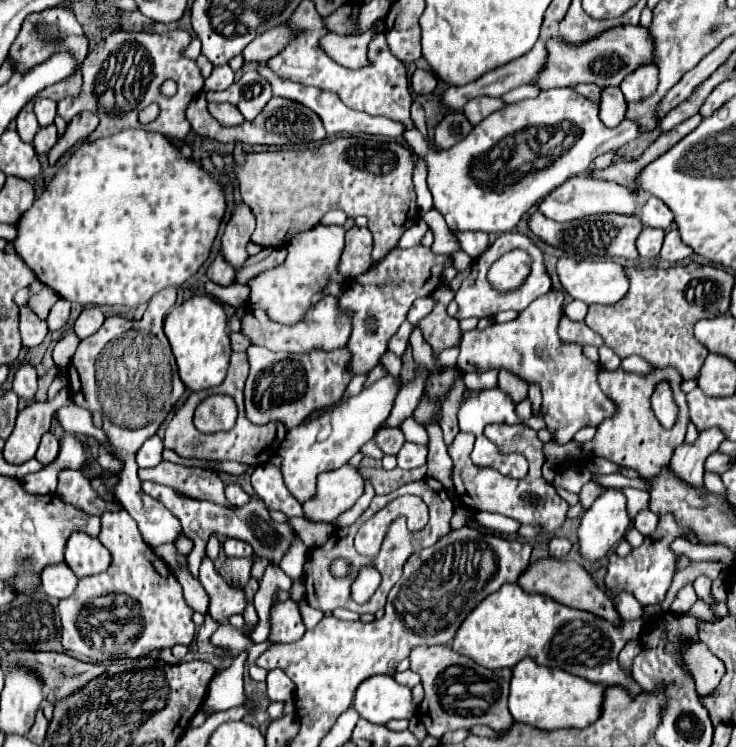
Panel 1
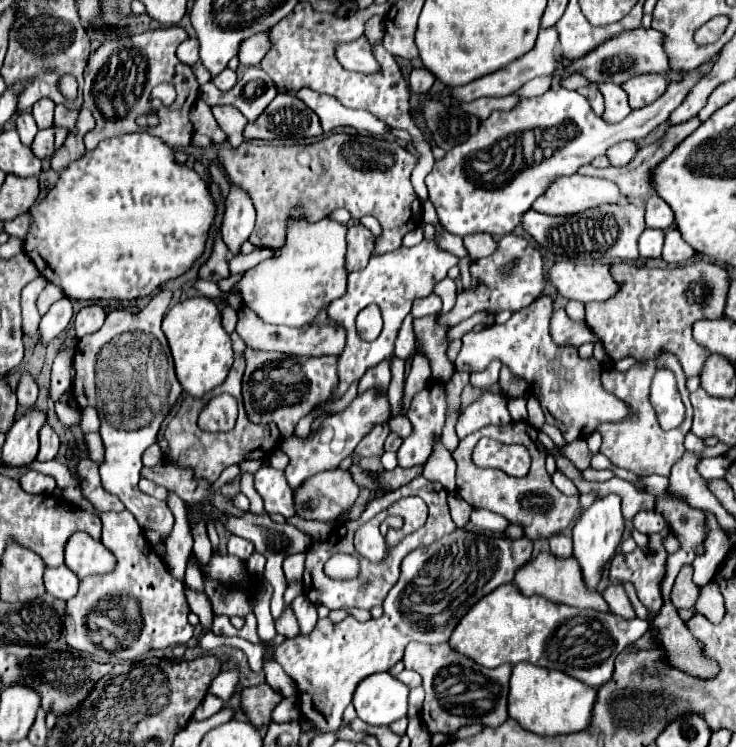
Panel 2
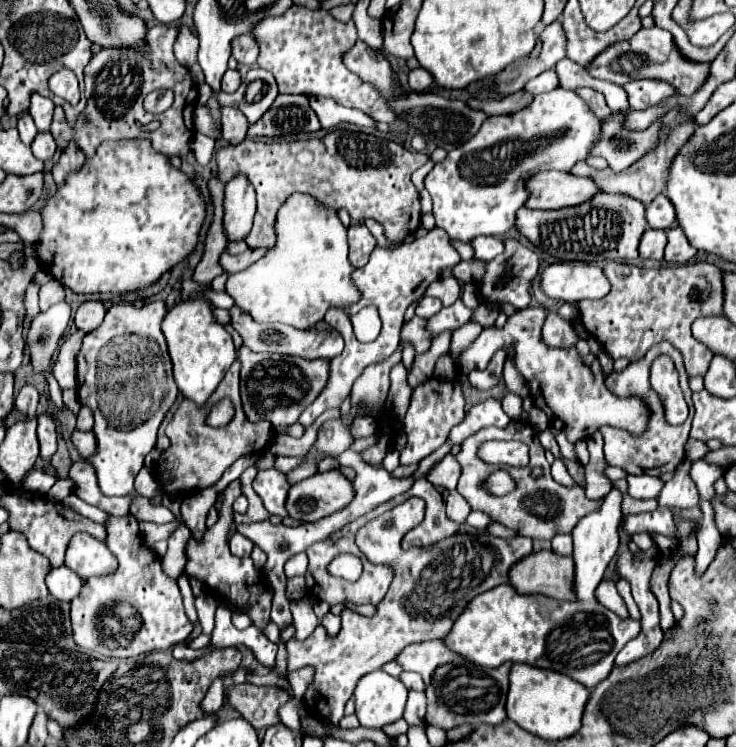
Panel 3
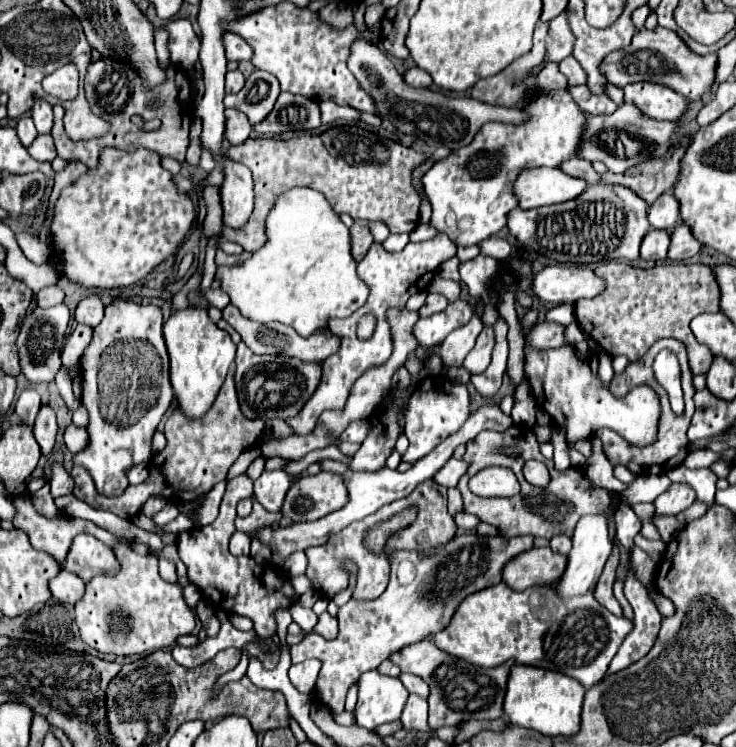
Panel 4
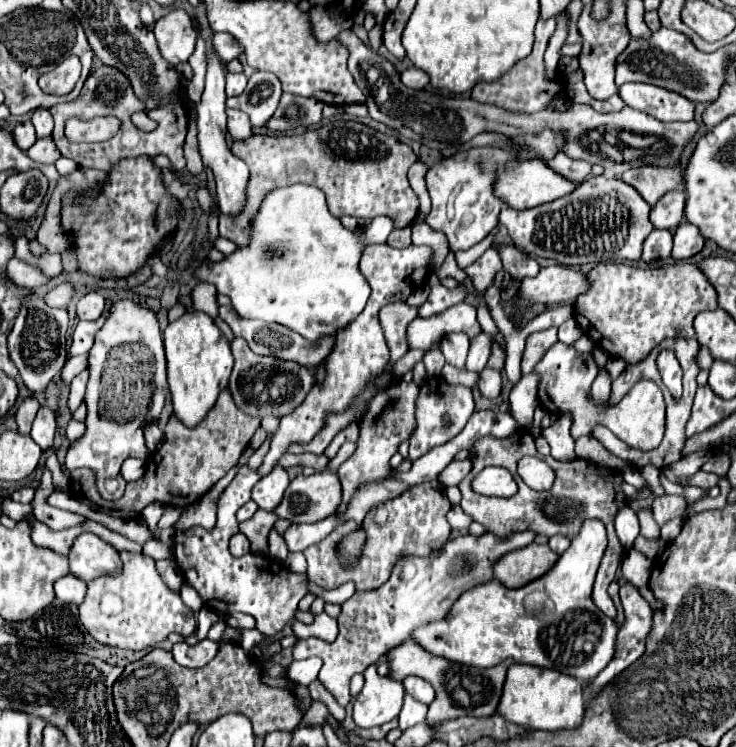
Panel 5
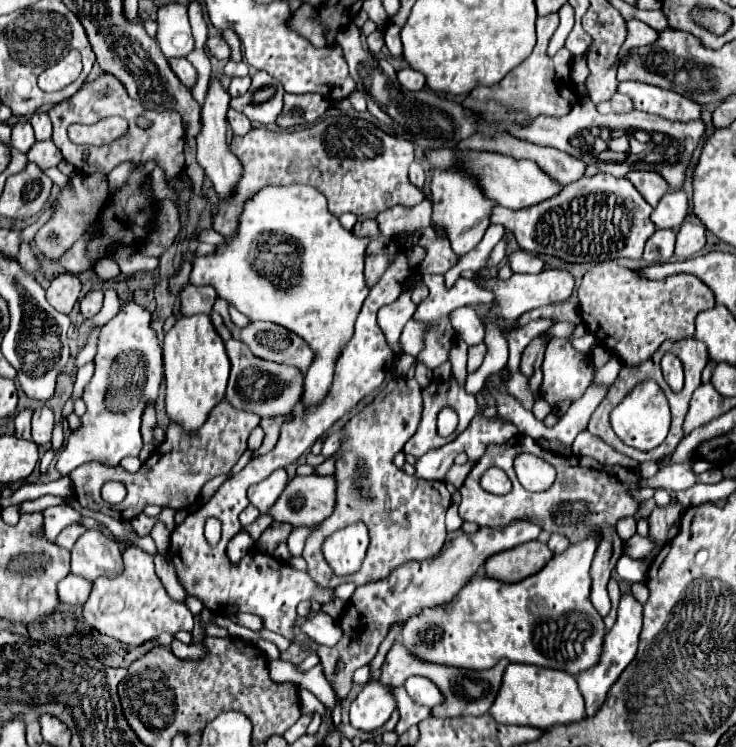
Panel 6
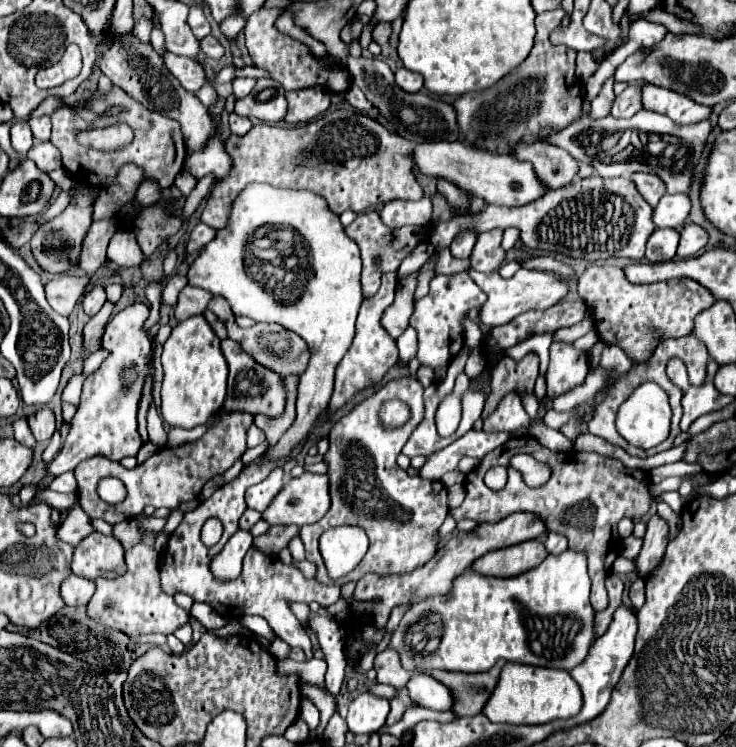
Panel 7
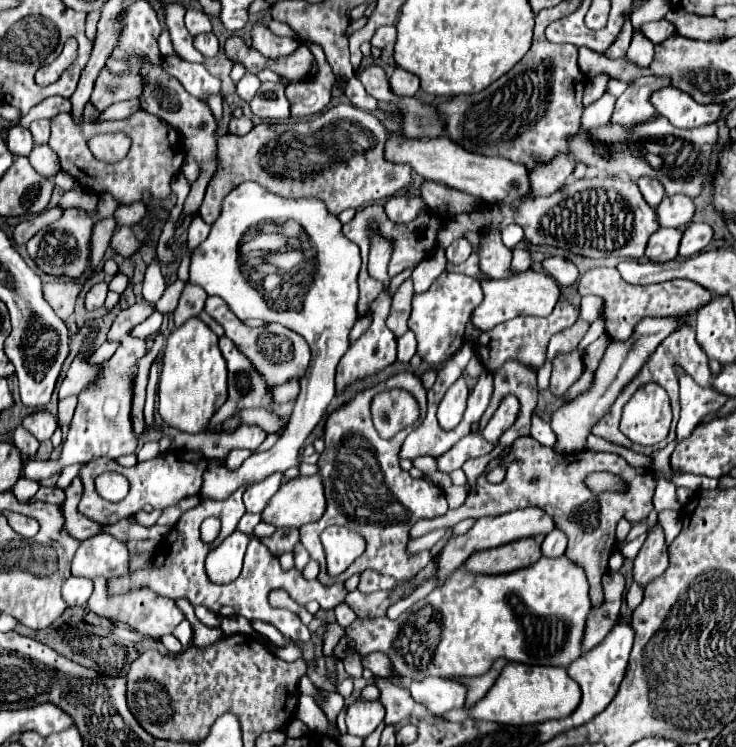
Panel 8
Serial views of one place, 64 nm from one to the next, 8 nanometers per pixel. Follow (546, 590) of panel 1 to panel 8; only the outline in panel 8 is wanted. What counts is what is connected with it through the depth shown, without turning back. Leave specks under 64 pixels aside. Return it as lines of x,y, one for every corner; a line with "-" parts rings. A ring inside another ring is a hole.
524,538
518,542
510,542
508,546
498,546
472,554
472,558
464,564
464,568
476,574
506,574
522,570
538,562
540,558
542,550
534,542
534,538

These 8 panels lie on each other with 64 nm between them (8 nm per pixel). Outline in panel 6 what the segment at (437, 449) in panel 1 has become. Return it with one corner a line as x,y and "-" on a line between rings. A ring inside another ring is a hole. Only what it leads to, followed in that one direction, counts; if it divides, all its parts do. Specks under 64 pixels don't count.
468,460
466,464
462,464
462,466
458,466
458,464
452,464
452,468
446,472
446,476
444,476
444,482
448,482
448,484
452,484
452,486
456,486
456,488
460,488
462,486
462,482
464,482
464,478
466,478
466,474
470,472
470,468
474,466
474,462
472,460

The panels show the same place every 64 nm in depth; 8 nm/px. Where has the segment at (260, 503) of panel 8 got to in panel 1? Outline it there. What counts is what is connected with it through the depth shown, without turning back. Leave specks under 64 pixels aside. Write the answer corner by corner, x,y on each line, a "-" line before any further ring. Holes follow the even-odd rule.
262,464
254,468
252,472
252,488
256,496
264,500
268,510
280,510
288,518
292,516
306,516
302,506
298,506
298,500
292,498
292,494
286,490
286,484
282,480
282,472
274,464

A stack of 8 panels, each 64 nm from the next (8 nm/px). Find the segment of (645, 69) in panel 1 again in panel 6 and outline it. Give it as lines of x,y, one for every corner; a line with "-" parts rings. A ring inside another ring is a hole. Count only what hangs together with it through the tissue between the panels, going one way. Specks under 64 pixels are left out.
620,82
618,92
626,94
636,110
658,114
666,120
678,120
678,122
690,122
700,118
700,106
694,104
694,100
684,98
678,92
662,90
658,86
642,84
642,82

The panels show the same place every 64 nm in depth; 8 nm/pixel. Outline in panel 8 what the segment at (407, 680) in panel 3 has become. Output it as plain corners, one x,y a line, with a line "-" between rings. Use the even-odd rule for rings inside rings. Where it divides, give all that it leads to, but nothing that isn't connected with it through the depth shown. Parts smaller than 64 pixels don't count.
446,678
410,680
408,690
412,698
424,704
432,714
444,714
452,708
462,708
466,700
466,688

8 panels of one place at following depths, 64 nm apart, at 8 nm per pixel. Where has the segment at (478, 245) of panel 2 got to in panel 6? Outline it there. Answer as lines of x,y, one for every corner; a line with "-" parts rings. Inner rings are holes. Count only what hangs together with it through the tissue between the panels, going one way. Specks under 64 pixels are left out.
516,250
512,254
508,254
508,262
506,262
514,274
538,274
544,268
544,262
538,256
532,256
524,250

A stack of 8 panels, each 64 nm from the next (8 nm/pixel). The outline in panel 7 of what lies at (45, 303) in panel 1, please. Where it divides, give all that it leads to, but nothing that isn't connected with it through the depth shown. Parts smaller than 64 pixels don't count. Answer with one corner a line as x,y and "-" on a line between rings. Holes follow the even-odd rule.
80,272
60,274
58,278
46,284
46,300
58,314
68,316
74,310
76,302
82,298
86,284
88,284
88,278
82,276

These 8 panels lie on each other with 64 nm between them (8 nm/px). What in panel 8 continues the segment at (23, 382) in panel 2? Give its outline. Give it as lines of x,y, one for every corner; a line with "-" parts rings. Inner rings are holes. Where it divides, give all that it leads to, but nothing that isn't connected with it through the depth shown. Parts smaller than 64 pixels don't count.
16,426
12,440
14,440
14,444
20,448
20,452
24,456
34,456
36,450
38,450
38,440
26,428
22,428
22,426

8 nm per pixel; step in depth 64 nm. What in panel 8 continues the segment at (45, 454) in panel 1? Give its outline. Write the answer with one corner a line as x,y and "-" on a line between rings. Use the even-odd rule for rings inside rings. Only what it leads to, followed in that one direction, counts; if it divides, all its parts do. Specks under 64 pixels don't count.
36,410
34,414
30,414
30,416
26,416
24,420
22,420
22,426
28,430
28,432
32,432
34,436
36,436
36,440
50,440
50,436
54,434
54,430
58,428
58,424
56,424
56,418
50,414
50,412
46,412
46,410

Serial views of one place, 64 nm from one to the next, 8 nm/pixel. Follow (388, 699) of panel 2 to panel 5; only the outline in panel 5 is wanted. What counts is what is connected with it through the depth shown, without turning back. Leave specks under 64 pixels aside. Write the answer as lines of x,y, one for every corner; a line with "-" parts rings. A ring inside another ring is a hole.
370,666
364,672
364,688
354,702
354,722
358,728
382,726
400,714
402,702
402,682
390,676
380,676
376,666

